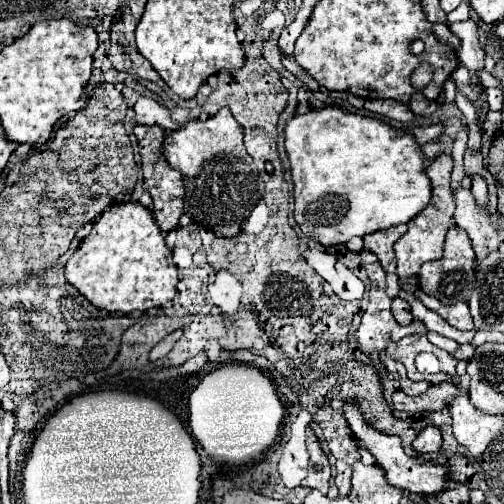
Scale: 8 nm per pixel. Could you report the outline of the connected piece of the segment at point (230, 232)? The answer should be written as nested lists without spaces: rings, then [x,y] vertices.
[[[222,108],[218,114],[210,116],[206,122],[194,120],[170,132],[164,138],[164,156],[170,162],[170,166],[180,168],[184,176],[184,184],[186,184],[184,212],[192,218],[192,222],[214,234],[222,234],[226,238],[238,236],[242,222],[250,216],[254,206],[262,200],[262,186],[258,186],[258,176],[256,176],[258,168],[244,148],[242,126],[234,120],[232,112],[228,108]]]

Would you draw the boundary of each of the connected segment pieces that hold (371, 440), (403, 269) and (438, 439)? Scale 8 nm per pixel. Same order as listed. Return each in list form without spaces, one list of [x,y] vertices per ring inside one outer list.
[[[346,402],[346,404],[344,404],[344,414],[346,414],[346,418],[348,418],[348,424],[350,424],[354,436],[364,442],[366,450],[376,458],[378,466],[384,468],[386,480],[388,480],[392,486],[396,486],[396,488],[400,488],[400,490],[410,490],[412,494],[440,494],[440,490],[446,488],[446,482],[450,480],[450,468],[448,468],[448,466],[434,464],[430,458],[426,460],[426,458],[422,458],[422,456],[410,458],[410,456],[402,450],[400,438],[388,436],[388,434],[382,434],[382,432],[370,428],[370,426],[364,422],[360,410],[358,410],[354,404]]]
[[[448,154],[436,156],[436,160],[432,160],[432,164],[426,168],[426,174],[432,180],[430,204],[408,222],[408,232],[394,244],[394,254],[396,254],[396,262],[398,262],[398,276],[402,280],[416,276],[424,262],[442,258],[444,236],[450,228],[450,220],[454,214],[454,194],[450,188],[450,172],[452,172],[452,158]]]
[[[426,426],[416,440],[412,442],[412,448],[416,454],[426,454],[426,452],[438,452],[442,446],[442,434],[434,426]]]

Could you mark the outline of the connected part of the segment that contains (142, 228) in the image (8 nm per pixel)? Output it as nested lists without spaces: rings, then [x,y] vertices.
[[[124,202],[110,206],[92,226],[90,236],[80,242],[80,248],[66,264],[66,280],[96,308],[104,308],[108,312],[130,314],[134,310],[146,312],[150,308],[160,308],[168,300],[176,296],[178,270],[172,262],[172,252],[168,250],[162,230],[154,222],[154,216],[148,208],[138,202]]]

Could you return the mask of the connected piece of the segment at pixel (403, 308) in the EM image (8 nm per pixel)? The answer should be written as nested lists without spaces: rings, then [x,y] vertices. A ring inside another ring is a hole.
[[[394,298],[392,300],[392,314],[394,314],[398,324],[410,324],[412,322],[410,304],[406,300],[402,300],[402,298]]]

